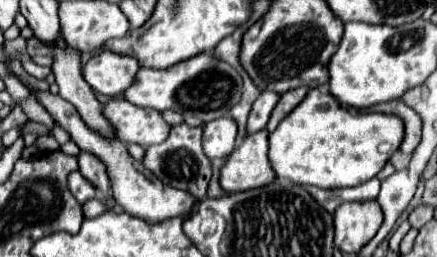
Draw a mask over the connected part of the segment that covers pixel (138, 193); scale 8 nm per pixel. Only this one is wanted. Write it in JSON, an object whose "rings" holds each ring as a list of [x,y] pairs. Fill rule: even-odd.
{"rings":[[[48,91],[36,93],[36,97],[46,107],[46,111],[60,123],[60,127],[70,133],[70,137],[76,141],[76,145],[80,149],[86,149],[86,151],[98,155],[106,163],[112,197],[114,197],[116,203],[120,203],[120,207],[126,213],[130,213],[130,215],[134,215],[134,217],[138,217],[138,219],[142,219],[150,225],[162,223],[162,221],[168,221],[168,219],[174,219],[174,217],[180,217],[180,215],[190,215],[190,211],[198,203],[196,197],[190,197],[190,193],[186,193],[182,189],[162,185],[162,181],[158,181],[140,161],[136,161],[128,155],[126,145],[122,145],[122,141],[108,141],[108,139],[102,139],[98,133],[90,131],[86,127],[86,123],[78,117],[76,109],[68,101],[64,101],[62,97],[50,95]]]}

